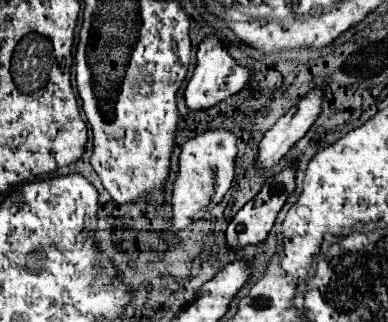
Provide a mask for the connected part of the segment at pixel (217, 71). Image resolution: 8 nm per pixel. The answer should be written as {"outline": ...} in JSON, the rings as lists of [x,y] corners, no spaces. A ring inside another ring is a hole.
{"outline":[[[206,37],[200,47],[198,47],[198,63],[196,63],[196,69],[194,69],[194,75],[192,79],[188,81],[186,85],[186,91],[184,91],[184,99],[186,99],[186,107],[190,111],[204,111],[204,109],[210,109],[214,107],[216,103],[228,99],[230,95],[238,93],[248,81],[250,81],[250,73],[248,69],[244,69],[242,65],[238,65],[230,53],[222,47],[222,43],[216,39],[216,37]]]}

